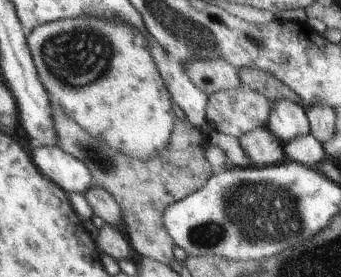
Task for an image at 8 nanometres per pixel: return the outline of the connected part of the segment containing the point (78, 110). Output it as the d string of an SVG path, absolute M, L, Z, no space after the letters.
M80 16L42 24L42 27L32 30L28 42L49 97L58 102L66 116L81 125L90 136L134 160L154 160L169 150L177 124L171 94L148 48L149 37L138 32L138 28L132 28L122 20Z

